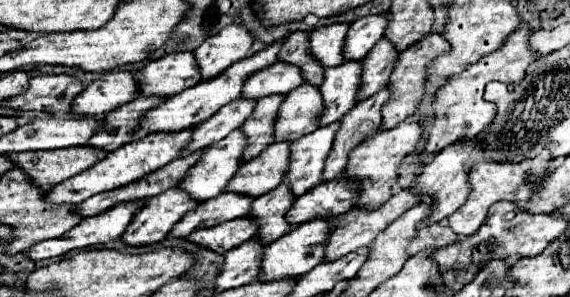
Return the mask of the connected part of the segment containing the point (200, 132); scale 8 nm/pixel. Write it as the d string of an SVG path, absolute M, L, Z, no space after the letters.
M234 100L226 106L222 106L212 118L208 118L206 122L202 122L194 128L190 144L186 146L182 156L198 152L198 150L212 146L218 140L226 138L232 130L242 126L242 122L252 114L254 106L256 106L254 100Z

